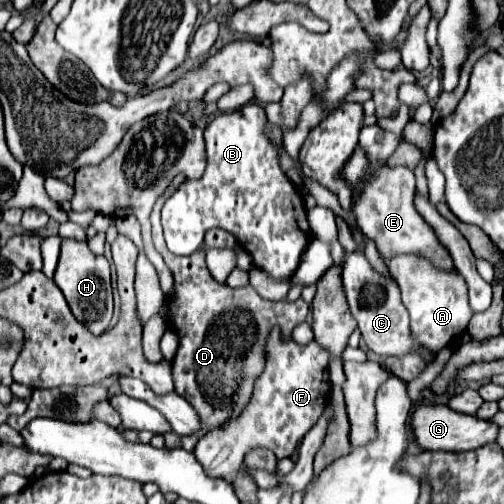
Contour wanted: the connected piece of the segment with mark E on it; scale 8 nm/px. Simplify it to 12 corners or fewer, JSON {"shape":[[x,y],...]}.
{"shape":[[357,146],[337,178],[383,260],[413,254],[455,272],[413,204],[413,170],[371,172]]}

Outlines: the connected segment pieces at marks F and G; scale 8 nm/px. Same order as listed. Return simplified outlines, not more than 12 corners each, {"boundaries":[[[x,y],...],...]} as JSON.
{"boundaries":[[[279,326],[237,418],[195,456],[229,478],[255,448],[295,454],[329,402],[329,350]],[[417,406],[411,430],[421,450],[467,452],[499,428],[449,406]]]}

